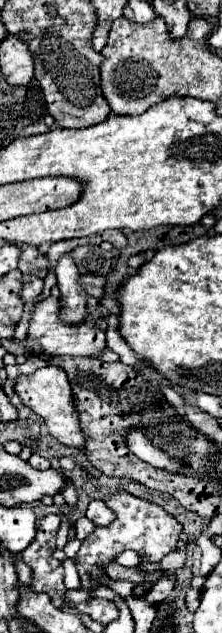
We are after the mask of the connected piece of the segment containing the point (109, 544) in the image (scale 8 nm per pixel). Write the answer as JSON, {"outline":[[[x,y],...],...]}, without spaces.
{"outline":[[[119,489],[113,495],[107,495],[103,501],[115,513],[115,519],[107,527],[95,527],[95,531],[83,539],[81,549],[77,551],[77,557],[75,557],[81,587],[69,589],[65,593],[65,599],[69,603],[89,601],[91,593],[97,589],[97,579],[103,577],[103,567],[113,563],[119,553],[133,549],[143,563],[157,563],[165,553],[169,553],[173,547],[177,547],[177,541],[181,535],[181,525],[163,507],[149,503],[145,499],[133,497],[131,493],[127,493],[123,489]]]}

